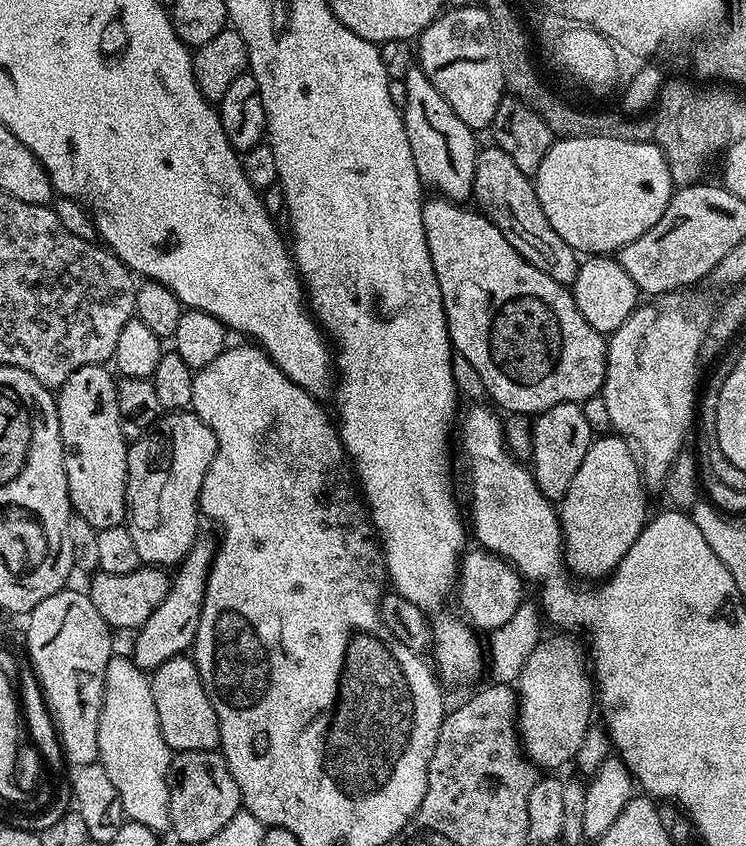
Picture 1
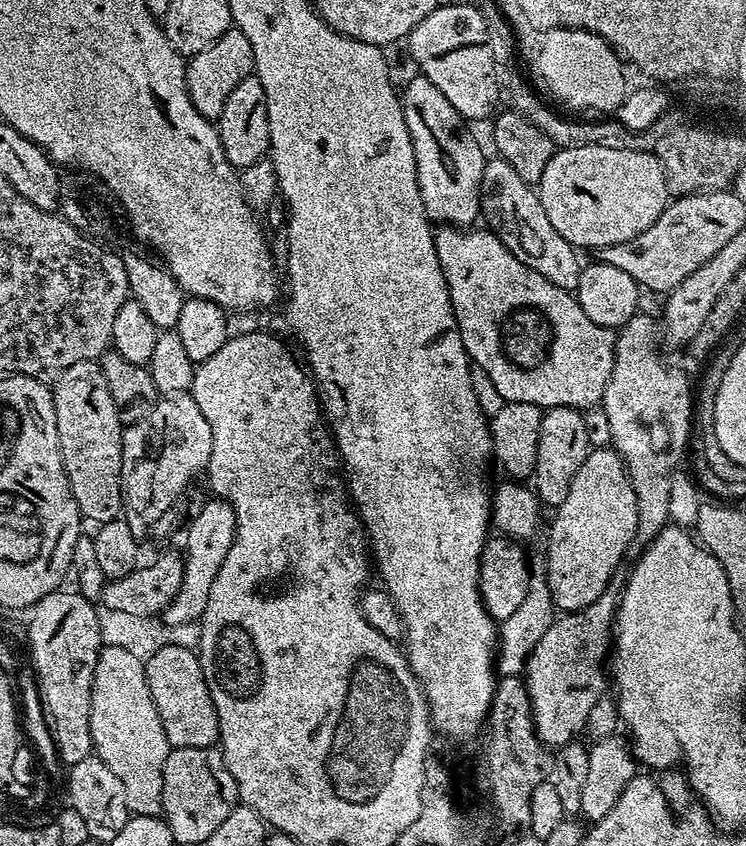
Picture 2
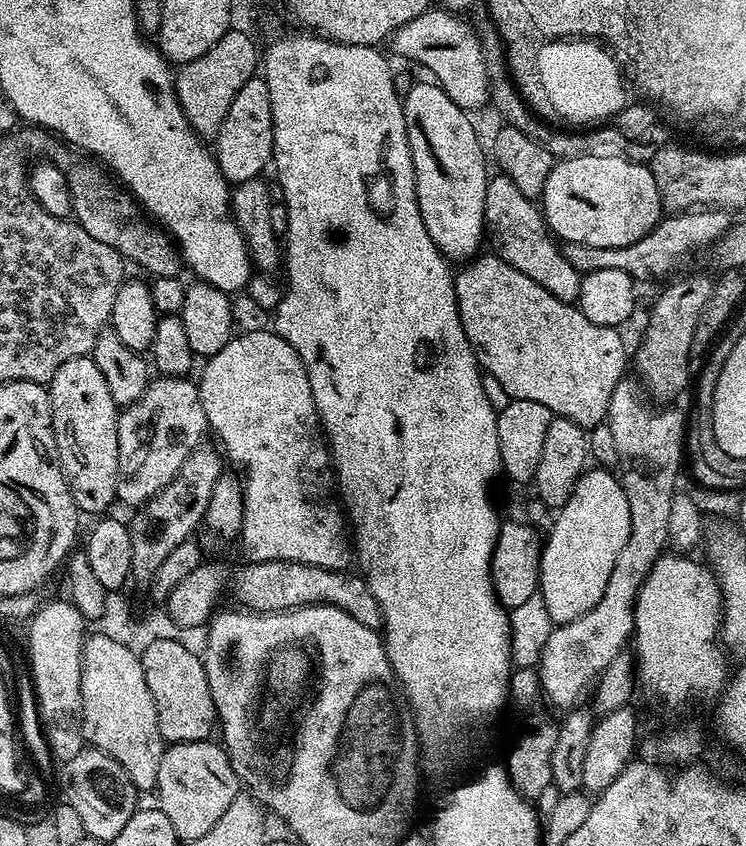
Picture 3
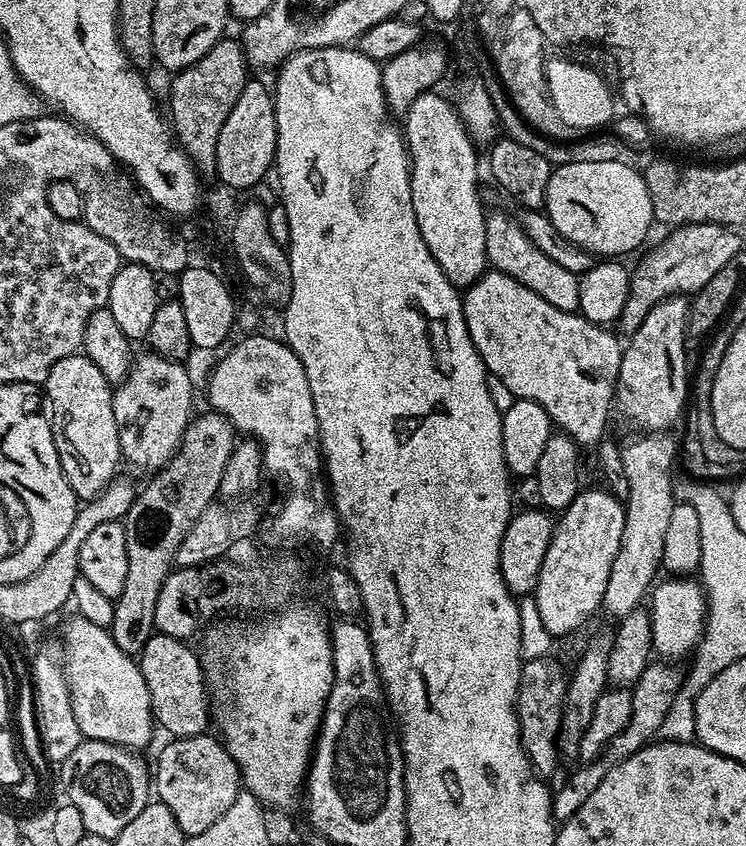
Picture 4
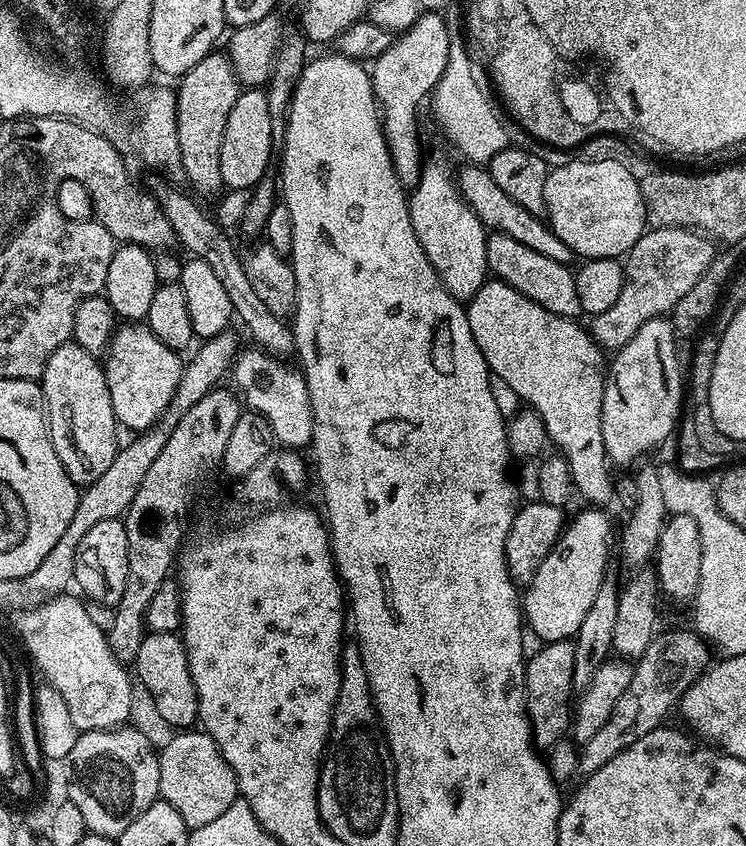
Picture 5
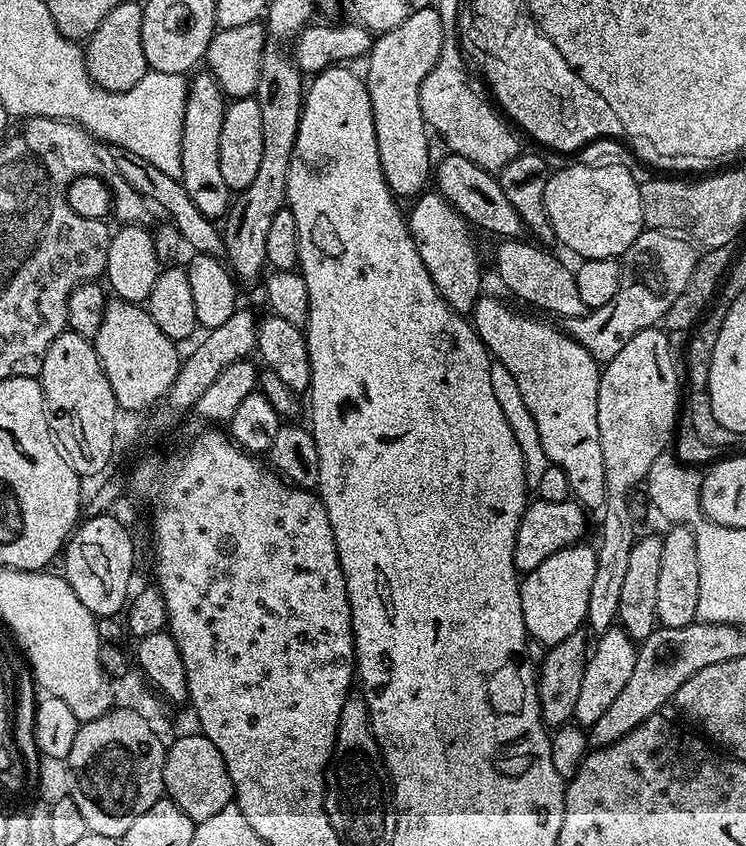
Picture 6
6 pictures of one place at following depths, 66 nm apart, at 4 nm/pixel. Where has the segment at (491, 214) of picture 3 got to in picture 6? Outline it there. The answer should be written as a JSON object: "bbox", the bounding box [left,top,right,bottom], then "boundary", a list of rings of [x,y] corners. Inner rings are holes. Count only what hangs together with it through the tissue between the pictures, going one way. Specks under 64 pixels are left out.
{"bbox":[496,238,586,318],"boundary":[[[504,238],[497,244],[500,245],[496,248],[496,272],[501,282],[518,299],[549,312],[544,313],[549,317],[556,316],[552,318],[584,315],[586,309],[578,294],[576,274],[571,267],[567,268],[558,257],[551,256],[548,250],[524,238]]]}

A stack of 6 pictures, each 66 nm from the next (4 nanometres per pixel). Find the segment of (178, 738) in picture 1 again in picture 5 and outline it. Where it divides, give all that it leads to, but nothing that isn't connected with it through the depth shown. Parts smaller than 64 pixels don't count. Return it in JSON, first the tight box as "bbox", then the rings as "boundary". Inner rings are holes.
{"bbox":[134,632,200,730],"boundary":[[[148,632],[138,649],[134,676],[139,687],[146,689],[154,698],[159,713],[173,729],[188,730],[197,723],[200,714],[198,694],[194,690],[194,678],[190,676],[190,662],[186,658],[183,639],[177,633]]]}

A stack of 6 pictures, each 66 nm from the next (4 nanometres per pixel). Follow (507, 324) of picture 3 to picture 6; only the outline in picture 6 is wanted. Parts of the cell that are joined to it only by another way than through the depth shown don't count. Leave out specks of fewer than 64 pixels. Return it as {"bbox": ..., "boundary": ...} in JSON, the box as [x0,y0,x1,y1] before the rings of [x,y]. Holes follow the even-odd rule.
{"bbox":[470,294,608,510],"boundary":[[[488,294],[481,295],[476,308],[470,314],[471,323],[474,325],[476,332],[480,335],[481,342],[486,345],[489,353],[494,357],[495,363],[504,364],[506,370],[510,374],[514,374],[514,382],[518,382],[518,390],[522,394],[522,402],[526,402],[526,410],[530,410],[530,414],[534,417],[534,426],[538,426],[538,438],[542,438],[542,450],[546,450],[546,458],[549,465],[554,468],[560,468],[562,474],[566,474],[567,480],[570,481],[570,490],[577,504],[585,509],[596,510],[603,509],[608,495],[606,494],[606,466],[602,466],[602,438],[598,434],[598,386],[600,385],[601,365],[593,356],[587,352],[582,345],[574,342],[574,338],[570,338],[566,333],[560,331],[555,323],[549,322],[547,319],[535,320],[532,316],[523,316],[520,312],[515,312],[512,308],[507,308],[504,304],[499,304],[494,297]]]}

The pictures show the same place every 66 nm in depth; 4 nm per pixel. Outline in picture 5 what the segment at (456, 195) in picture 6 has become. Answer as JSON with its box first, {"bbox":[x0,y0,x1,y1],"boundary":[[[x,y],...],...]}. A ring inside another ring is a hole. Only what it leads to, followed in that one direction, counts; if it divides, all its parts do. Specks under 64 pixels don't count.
{"bbox":[458,162,574,265],"boundary":[[[472,162],[468,168],[459,169],[458,183],[460,192],[464,195],[464,201],[478,214],[478,218],[484,223],[485,229],[492,232],[504,232],[514,242],[522,242],[522,246],[530,246],[530,250],[538,250],[538,254],[546,254],[546,258],[554,258],[554,262],[562,262],[571,265],[574,260],[574,254],[558,234],[554,234],[551,224],[545,222],[541,217],[530,214],[530,210],[525,210],[523,206],[518,206],[514,198],[510,198],[494,182],[494,178],[488,173],[487,167],[479,163]]]}

